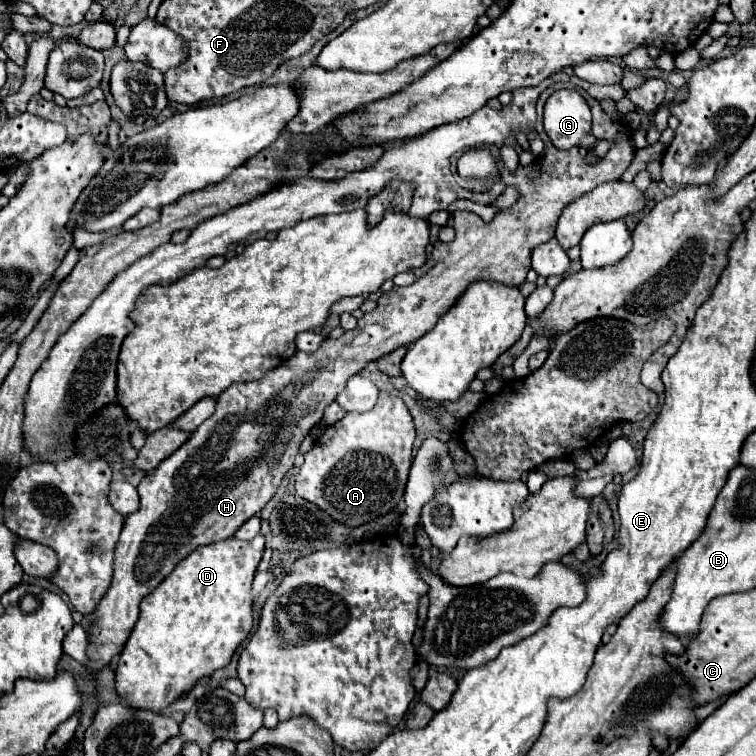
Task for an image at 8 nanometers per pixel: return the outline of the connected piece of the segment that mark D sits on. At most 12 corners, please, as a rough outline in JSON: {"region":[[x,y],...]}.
{"region":[[201,546],[141,600],[115,690],[161,714],[253,628],[263,550]]}

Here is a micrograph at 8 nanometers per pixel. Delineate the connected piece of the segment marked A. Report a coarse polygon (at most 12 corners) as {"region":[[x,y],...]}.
{"region":[[401,396],[329,426],[295,480],[351,528],[403,500],[415,428]]}

